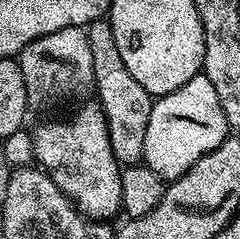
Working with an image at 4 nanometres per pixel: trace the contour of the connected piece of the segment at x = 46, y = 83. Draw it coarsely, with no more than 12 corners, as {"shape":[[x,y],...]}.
{"shape":[[81,26],[30,41],[16,56],[31,107],[91,93]]}

